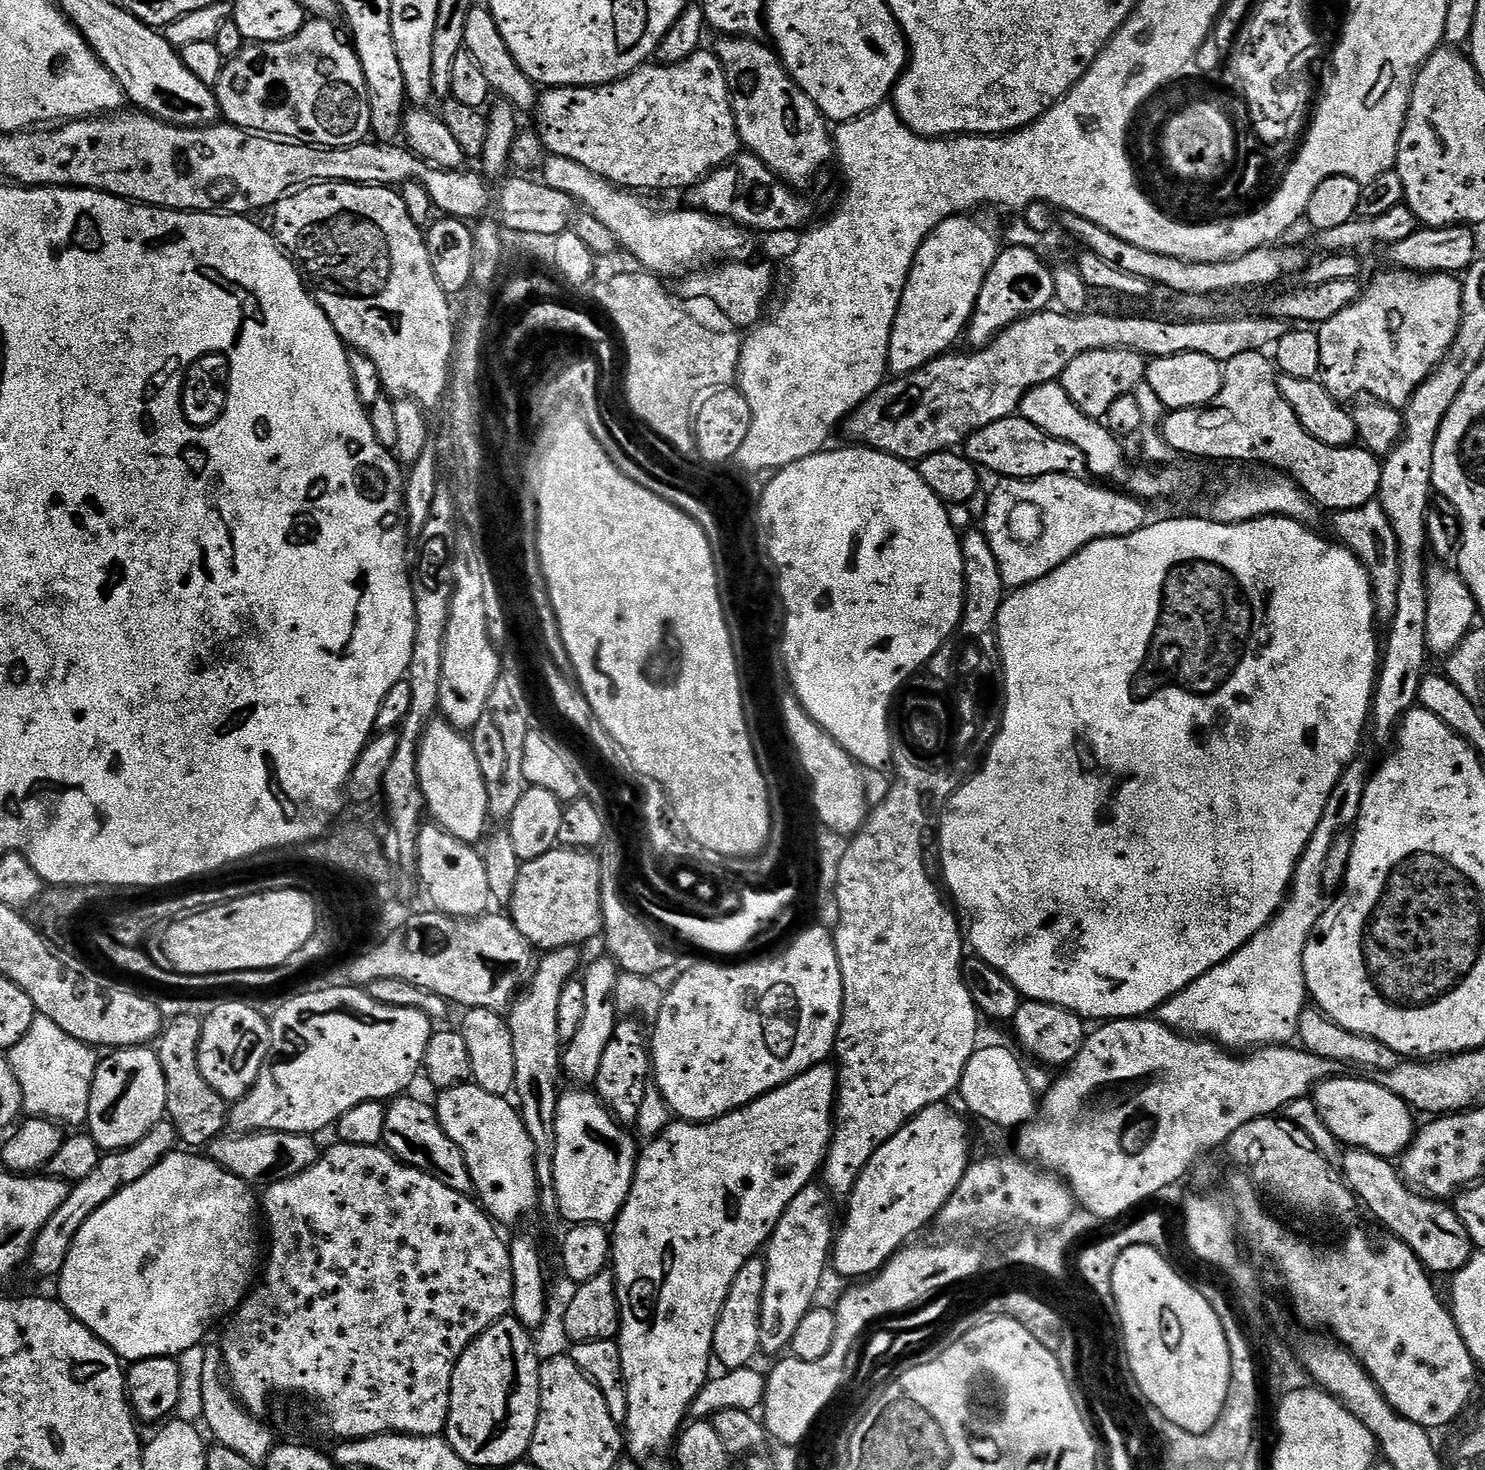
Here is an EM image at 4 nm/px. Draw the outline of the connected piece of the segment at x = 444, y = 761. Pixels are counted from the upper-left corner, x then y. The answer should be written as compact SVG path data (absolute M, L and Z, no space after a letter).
M433 719L420 739L416 769L427 811L430 816L432 812L436 819L433 821L454 838L473 846L479 845L479 840L485 839L484 827L490 824L490 817L487 786L471 739L461 729L452 727L447 720Z

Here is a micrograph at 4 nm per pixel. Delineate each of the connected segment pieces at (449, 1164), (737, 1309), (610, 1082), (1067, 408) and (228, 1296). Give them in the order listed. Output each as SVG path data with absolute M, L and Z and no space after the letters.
M404 1094L393 1099L386 1108L386 1130L383 1143L389 1152L403 1164L419 1168L437 1176L450 1190L468 1194L473 1191L472 1175L464 1161L464 1155L458 1145L446 1134L446 1130L436 1117L435 1107L424 1100L415 1100L412 1094Z
M754 1258L738 1270L734 1282L730 1286L730 1294L726 1294L726 1302L720 1311L720 1317L714 1330L712 1350L715 1359L720 1360L720 1368L747 1368L753 1363L760 1351L760 1315L762 1314L763 1291L766 1290L767 1266L763 1259Z
M636 1018L617 1019L614 1034L602 1053L602 1066L594 1081L594 1090L605 1108L621 1122L635 1122L653 1075L650 1036Z
M1058 382L1043 384L1037 388L1030 389L1022 398L1018 409L1019 415L1023 416L1026 422L1038 426L1046 434L1050 434L1056 440L1070 442L1082 450L1082 454L1088 463L1088 472L1091 473L1097 481L1112 482L1108 480L1127 481L1130 475L1128 460L1124 457L1124 448L1121 437L1116 436L1108 429L1108 425L1082 414L1078 406L1066 394L1066 390Z
M188 1150L171 1152L150 1174L138 1178L130 1186L126 1186L110 1202L106 1202L90 1218L86 1218L86 1226L78 1230L78 1238L74 1238L74 1246L70 1246L70 1255L66 1257L66 1266L58 1277L60 1293L58 1299L68 1313L78 1318L87 1326L99 1340L110 1346L116 1355L124 1362L149 1360L159 1356L179 1358L191 1347L198 1347L205 1343L204 1335L244 1303L258 1280L258 1273L262 1268L262 1252L260 1256L260 1232L256 1229L256 1216L258 1220L258 1196L245 1180L240 1180L224 1168L219 1168L213 1160L204 1154L193 1154Z

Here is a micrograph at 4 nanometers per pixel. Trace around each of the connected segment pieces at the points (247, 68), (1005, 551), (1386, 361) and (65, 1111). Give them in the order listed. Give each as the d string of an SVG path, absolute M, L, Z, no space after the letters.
M312 18L302 26L302 30L298 30L298 34L294 34L282 42L270 42L269 44L249 43L247 46L242 47L235 57L225 63L220 80L216 83L214 89L216 101L220 104L221 117L227 123L236 125L237 128L247 128L249 132L259 132L273 138L283 138L289 142L314 144L321 148L345 148L346 146L365 143L372 132L366 78L362 74L362 62L356 57L355 47L347 39L344 41L340 37L340 32L335 28L336 26L333 21Z
M1043 476L1037 480L1004 478L999 481L1000 485L993 490L992 497L988 500L982 531L990 542L990 550L994 550L994 558L998 558L998 570L1002 570L1005 589L1024 588L1030 582L1046 578L1070 557L1096 540L1106 540L1112 536L1129 536L1148 527L1149 505L1145 501L1136 499L1127 491L1111 492L1108 489L1111 487L1101 486L1096 482L1087 484L1086 481L1087 479L1079 476Z
M1387 270L1380 272L1361 291L1358 302L1346 306L1342 314L1334 314L1330 322L1319 325L1318 328L1318 350L1322 350L1322 362L1320 363L1319 381L1324 385L1324 389L1341 402L1359 401L1361 398L1371 398L1377 404L1388 404L1392 408L1403 409L1409 398L1416 393L1416 387L1420 385L1426 377L1442 362L1442 358L1450 350L1454 338L1460 329L1460 319L1462 318L1462 290L1461 281L1452 274L1421 274L1419 272L1402 272L1399 270Z
M37 1014L25 1037L13 1048L7 1049L6 1059L14 1070L14 1078L18 1078L18 1086L24 1095L22 1108L29 1117L54 1120L61 1126L87 1125L98 1063L98 1052L93 1045L70 1038L58 1022L50 1022L50 1018Z

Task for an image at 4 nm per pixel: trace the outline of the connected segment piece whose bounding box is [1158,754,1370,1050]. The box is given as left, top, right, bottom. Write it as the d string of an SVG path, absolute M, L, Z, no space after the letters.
M1364 754L1357 755L1346 766L1342 778L1338 778L1330 802L1322 810L1322 818L1296 864L1290 895L1280 911L1233 956L1166 1001L1158 1010L1161 1024L1192 1038L1207 1038L1228 1050L1288 1046L1297 1039L1300 1019L1310 1000L1302 958L1306 954L1306 942L1326 907L1323 871L1336 839L1347 833L1359 818L1362 794L1366 794L1369 779L1367 758Z

